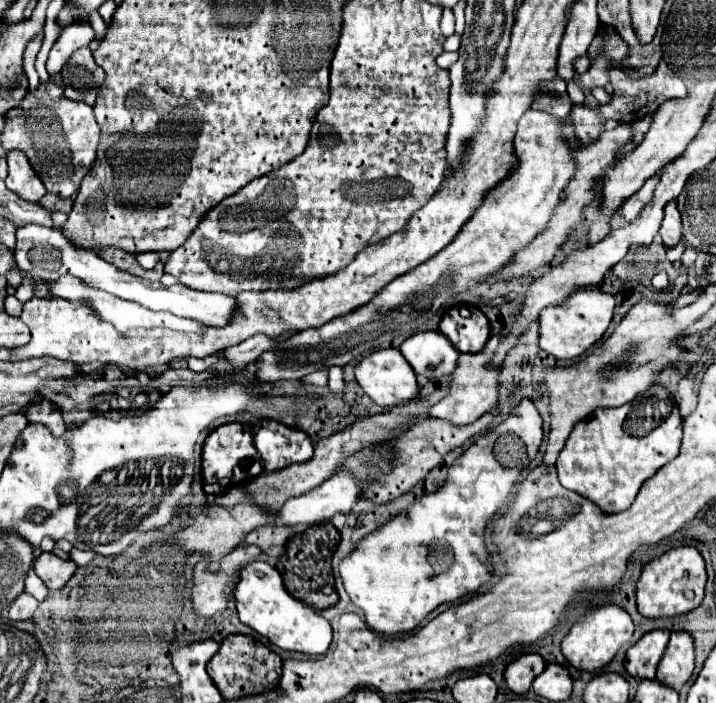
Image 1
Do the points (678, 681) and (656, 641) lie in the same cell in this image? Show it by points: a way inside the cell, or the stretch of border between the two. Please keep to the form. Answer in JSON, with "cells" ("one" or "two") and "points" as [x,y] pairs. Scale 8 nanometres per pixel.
{"cells":"two","points":[[655,678],[658,663],[660,663],[662,657],[664,656],[666,647],[668,646],[670,640],[671,633]]}

